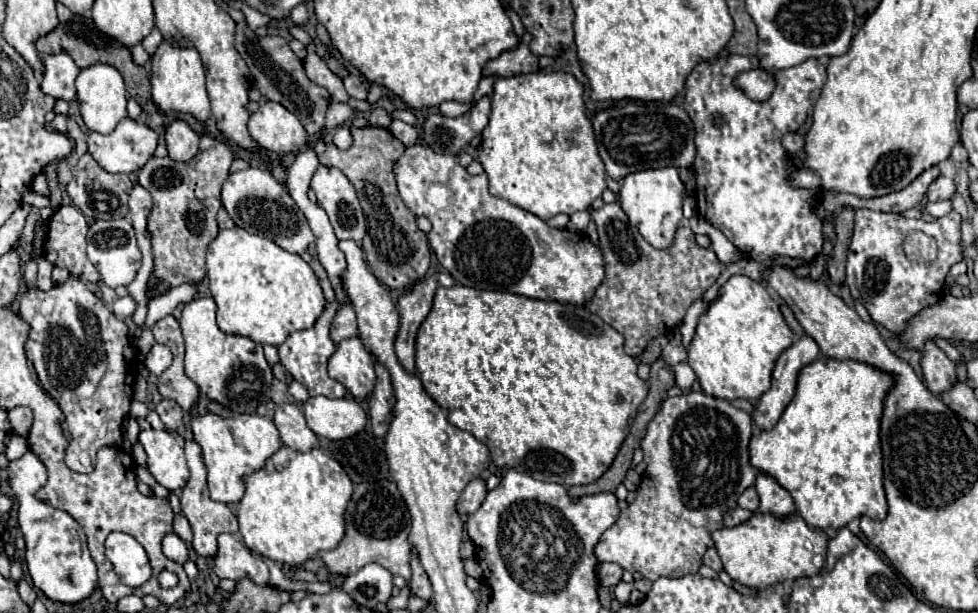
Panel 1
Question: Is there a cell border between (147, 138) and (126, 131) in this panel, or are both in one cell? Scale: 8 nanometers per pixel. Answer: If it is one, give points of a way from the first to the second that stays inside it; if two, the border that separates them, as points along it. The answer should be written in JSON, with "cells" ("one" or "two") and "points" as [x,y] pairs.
{"cells":"one","points":[[139,132]]}

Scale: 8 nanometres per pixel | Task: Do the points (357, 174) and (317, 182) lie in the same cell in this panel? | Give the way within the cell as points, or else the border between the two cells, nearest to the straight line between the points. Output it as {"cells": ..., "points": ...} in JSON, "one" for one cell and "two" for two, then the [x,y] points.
{"cells":"two","points":[[321,164],[324,167],[339,169],[354,186],[367,219],[367,236],[362,239],[361,243]]}

